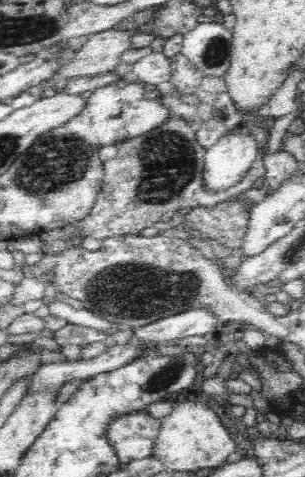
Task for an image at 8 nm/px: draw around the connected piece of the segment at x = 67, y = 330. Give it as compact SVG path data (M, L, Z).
M67 323L63 328L53 331L51 339L59 345L59 354L65 361L77 361L81 353L89 344L104 342L108 337L90 328L75 326Z

